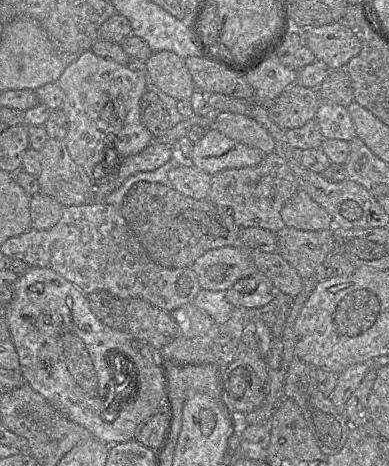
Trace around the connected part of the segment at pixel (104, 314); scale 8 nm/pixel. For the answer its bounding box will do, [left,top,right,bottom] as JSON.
[87,290,128,332]

